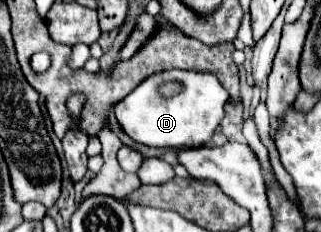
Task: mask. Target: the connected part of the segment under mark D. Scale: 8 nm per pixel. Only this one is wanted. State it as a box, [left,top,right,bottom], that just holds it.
[115,71,229,147]

